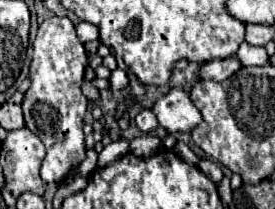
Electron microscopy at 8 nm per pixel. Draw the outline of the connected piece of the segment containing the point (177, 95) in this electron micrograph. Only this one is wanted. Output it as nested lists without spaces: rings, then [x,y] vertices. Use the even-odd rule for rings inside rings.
[[[171,89],[165,97],[161,97],[155,103],[153,113],[157,115],[159,125],[169,133],[175,131],[191,133],[203,121],[201,113],[197,111],[191,97],[183,89]]]

